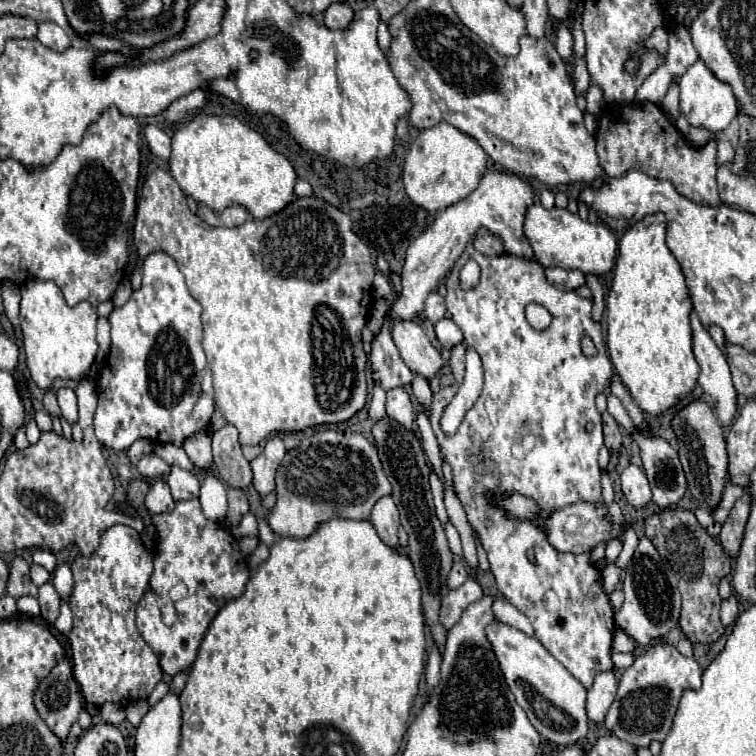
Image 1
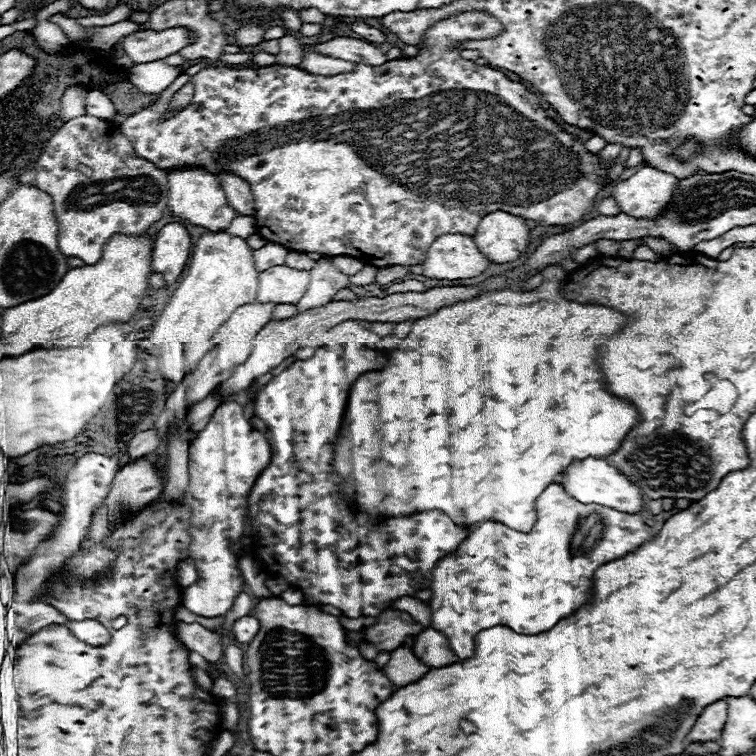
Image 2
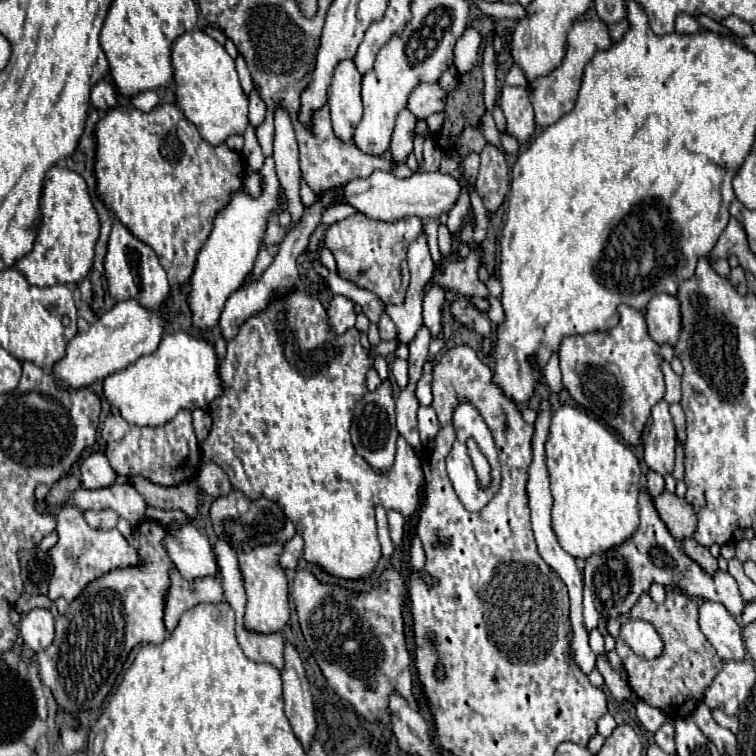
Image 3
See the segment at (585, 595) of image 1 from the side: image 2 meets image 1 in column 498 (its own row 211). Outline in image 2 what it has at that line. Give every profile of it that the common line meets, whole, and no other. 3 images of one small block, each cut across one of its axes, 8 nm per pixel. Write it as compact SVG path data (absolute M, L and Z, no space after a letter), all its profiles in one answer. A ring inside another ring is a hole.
M470 12L452 16L450 20L438 22L426 32L428 44L432 44L432 50L420 52L418 58L400 58L400 60L388 60L382 66L364 66L358 64L358 70L352 74L338 74L338 76L314 76L306 70L294 68L294 66L264 66L264 68L206 68L198 72L196 76L180 74L154 102L150 102L140 112L132 114L126 122L120 124L122 134L132 142L134 152L156 164L158 168L184 168L184 166L200 166L212 174L218 174L220 170L228 170L238 174L240 178L250 182L252 194L254 194L254 218L256 218L256 232L266 240L280 244L288 250L296 252L318 252L322 256L352 256L356 258L356 250L360 250L360 260L368 266L386 268L386 266L414 266L422 264L426 260L428 248L432 246L438 236L442 234L474 234L478 228L478 222L490 214L490 210L506 210L510 214L518 214L526 220L532 220L542 226L566 226L576 220L580 220L584 214L588 214L596 202L596 196L606 186L604 180L608 172L614 168L618 160L614 160L608 168L598 160L596 154L590 154L582 140L578 140L574 134L564 132L552 118L548 118L546 110L540 106L540 100L520 82L512 82L508 76L504 76L500 70L482 68L476 66L470 60L464 60L460 56L460 50L456 49L456 43L466 40L480 40L492 38L502 30L500 22L484 12ZM192 82L196 86L192 104L178 112L176 118L160 122L160 114L168 108L168 102L172 96L184 86Z

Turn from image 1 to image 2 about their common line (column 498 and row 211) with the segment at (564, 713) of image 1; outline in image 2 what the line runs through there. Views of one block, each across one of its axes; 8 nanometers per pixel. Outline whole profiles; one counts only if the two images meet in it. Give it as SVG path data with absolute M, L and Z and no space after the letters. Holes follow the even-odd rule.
M644 166L628 180L618 182L612 196L620 210L632 218L658 218L672 202L676 186L678 178L672 174Z

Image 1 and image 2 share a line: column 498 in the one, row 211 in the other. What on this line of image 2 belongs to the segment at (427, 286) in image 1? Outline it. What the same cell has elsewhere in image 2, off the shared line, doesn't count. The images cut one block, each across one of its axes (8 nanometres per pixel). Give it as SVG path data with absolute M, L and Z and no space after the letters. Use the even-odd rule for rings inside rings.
M174 168L166 170L168 180L170 180L170 194L168 194L168 208L174 216L180 216L196 226L204 226L210 232L220 232L226 230L228 224L240 216L226 200L224 190L220 188L220 182L214 174L202 168Z

